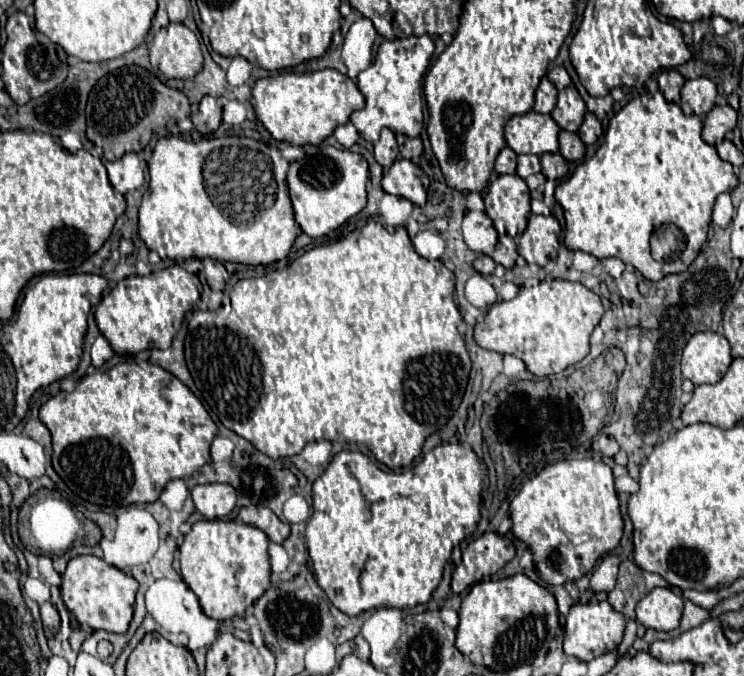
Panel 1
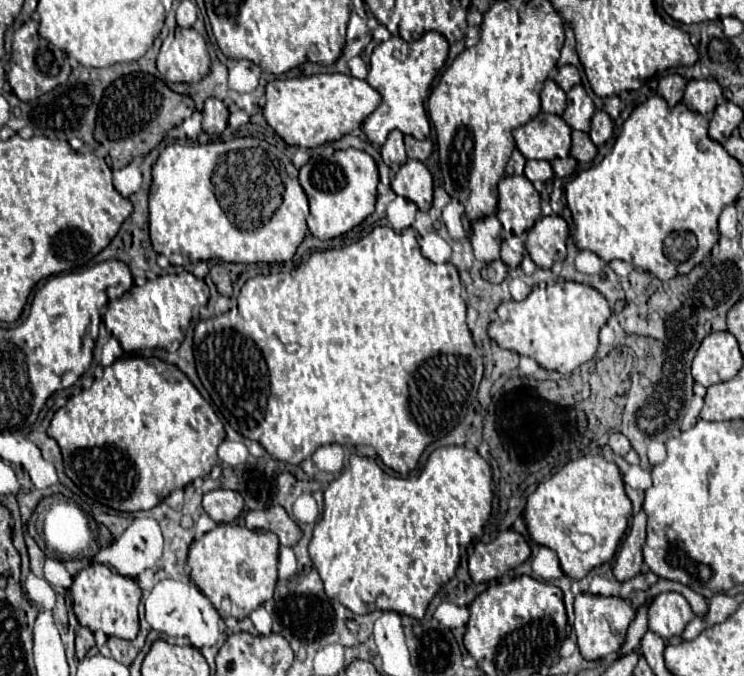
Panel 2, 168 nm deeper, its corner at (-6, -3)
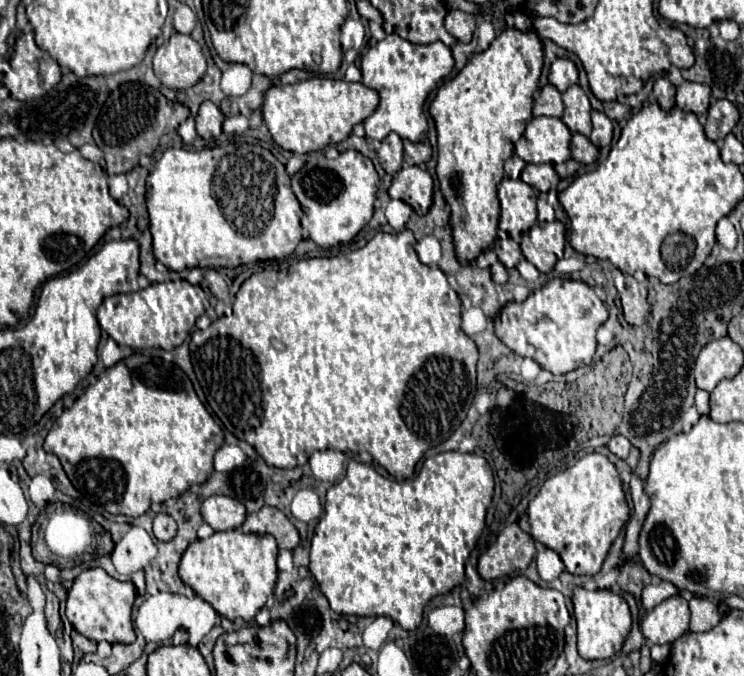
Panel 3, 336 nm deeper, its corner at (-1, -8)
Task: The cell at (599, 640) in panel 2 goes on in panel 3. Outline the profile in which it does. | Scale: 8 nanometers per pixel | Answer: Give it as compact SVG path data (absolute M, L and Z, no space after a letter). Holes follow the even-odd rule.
M574 588L574 618L578 624L578 652L586 660L606 660L616 656L632 628L632 614L628 602L614 590L586 590Z

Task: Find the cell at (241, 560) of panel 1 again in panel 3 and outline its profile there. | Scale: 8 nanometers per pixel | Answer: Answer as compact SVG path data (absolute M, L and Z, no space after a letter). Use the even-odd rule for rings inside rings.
M240 530L214 532L206 540L194 540L182 556L180 578L218 614L228 620L250 622L274 592L278 568L278 546L274 536L244 534Z

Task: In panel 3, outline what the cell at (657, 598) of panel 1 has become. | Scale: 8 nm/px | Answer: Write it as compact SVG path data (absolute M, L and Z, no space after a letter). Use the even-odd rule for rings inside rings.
M672 596L654 606L642 620L640 628L652 644L668 644L688 632L690 610L682 596Z

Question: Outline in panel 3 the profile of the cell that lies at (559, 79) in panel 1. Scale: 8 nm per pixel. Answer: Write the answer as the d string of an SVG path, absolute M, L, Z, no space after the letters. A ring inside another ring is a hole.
M556 58L550 66L550 72L548 72L548 80L550 84L554 84L560 92L564 92L568 86L576 84L578 82L578 68L572 60L568 58Z

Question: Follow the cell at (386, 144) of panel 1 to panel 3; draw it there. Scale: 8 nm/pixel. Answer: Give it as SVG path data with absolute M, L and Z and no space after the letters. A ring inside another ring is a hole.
M388 134L384 140L382 140L382 146L378 150L378 158L380 158L380 164L382 168L388 172L388 174L396 174L404 160L402 160L402 138L398 134Z

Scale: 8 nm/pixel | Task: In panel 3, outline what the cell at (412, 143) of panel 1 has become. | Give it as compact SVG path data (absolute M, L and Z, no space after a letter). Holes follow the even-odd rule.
M410 140L404 142L404 162L406 164L420 166L420 164L426 164L430 158L432 158L430 144L424 144L424 142L416 144L416 142L410 142Z

